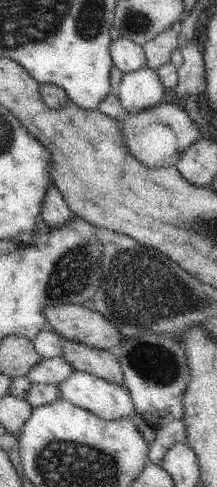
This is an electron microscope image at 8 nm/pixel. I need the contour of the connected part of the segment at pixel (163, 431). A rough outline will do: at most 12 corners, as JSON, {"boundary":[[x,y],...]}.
{"boundary":[[184,420],[159,429],[150,443],[147,465],[159,466],[175,443],[187,444]]}

